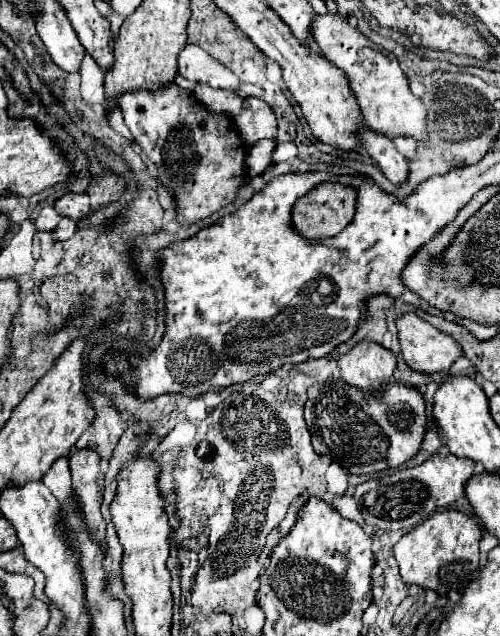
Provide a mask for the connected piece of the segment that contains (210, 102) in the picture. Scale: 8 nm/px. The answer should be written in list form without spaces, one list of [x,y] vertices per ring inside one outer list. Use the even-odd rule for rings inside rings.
[[[196,85],[194,89],[194,95],[196,99],[200,99],[200,103],[204,107],[208,107],[210,111],[216,111],[216,113],[226,113],[226,115],[240,115],[240,111],[244,109],[244,99],[232,91],[220,91],[220,89],[212,89],[210,85]]]

